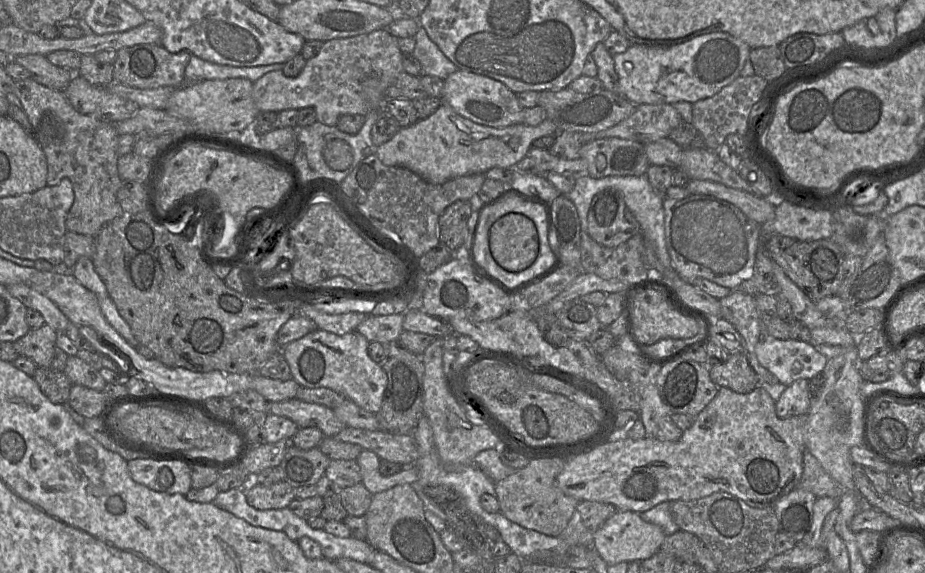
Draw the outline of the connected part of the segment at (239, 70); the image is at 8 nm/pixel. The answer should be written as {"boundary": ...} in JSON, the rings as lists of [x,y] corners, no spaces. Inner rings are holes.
{"boundary":[[[191,54],[184,75],[186,83],[230,78],[246,78],[255,82],[268,72],[282,70],[283,66],[284,64],[282,63],[276,63],[256,67],[233,67],[214,64]]]}

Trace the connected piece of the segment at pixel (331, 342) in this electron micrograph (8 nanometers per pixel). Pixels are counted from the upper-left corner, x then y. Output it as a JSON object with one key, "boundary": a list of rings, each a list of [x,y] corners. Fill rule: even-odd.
{"boundary":[[[316,329],[282,348],[292,379],[301,387],[329,388],[366,411],[379,412],[387,385],[382,365],[374,362],[368,354],[369,341],[357,330],[336,335]]]}

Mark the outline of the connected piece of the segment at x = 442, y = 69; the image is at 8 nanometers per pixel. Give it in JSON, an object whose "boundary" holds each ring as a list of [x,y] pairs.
{"boundary":[[[419,27],[414,39],[416,43],[411,55],[419,61],[422,76],[435,76],[444,80],[458,70],[438,46],[431,41],[424,28]]]}

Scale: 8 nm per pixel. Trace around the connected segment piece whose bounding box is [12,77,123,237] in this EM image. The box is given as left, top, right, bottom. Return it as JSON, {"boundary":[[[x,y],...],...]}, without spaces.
{"boundary":[[[30,77],[14,81],[12,92],[20,100],[31,123],[32,135],[45,155],[46,185],[54,186],[63,178],[68,178],[72,184],[74,201],[66,216],[67,231],[95,237],[103,225],[123,213],[117,201],[122,180],[117,168],[119,134],[116,123],[79,113],[63,91],[46,87]]]}

